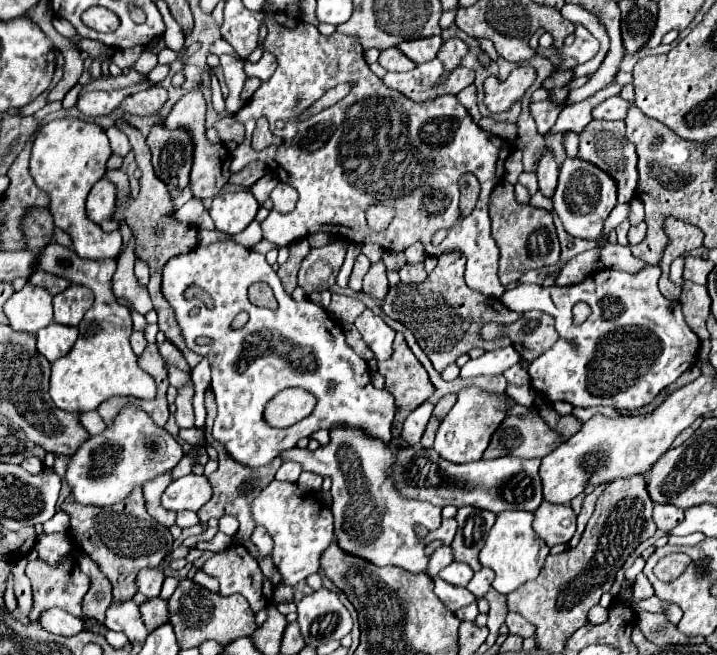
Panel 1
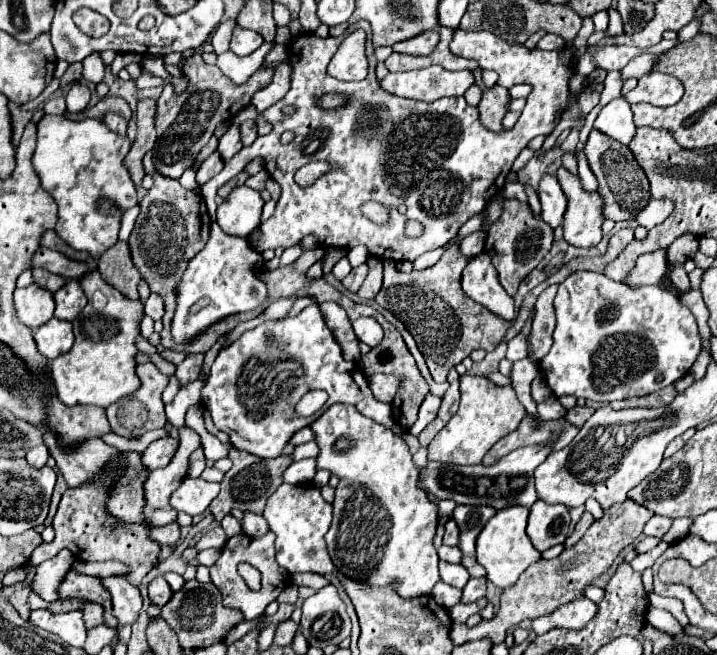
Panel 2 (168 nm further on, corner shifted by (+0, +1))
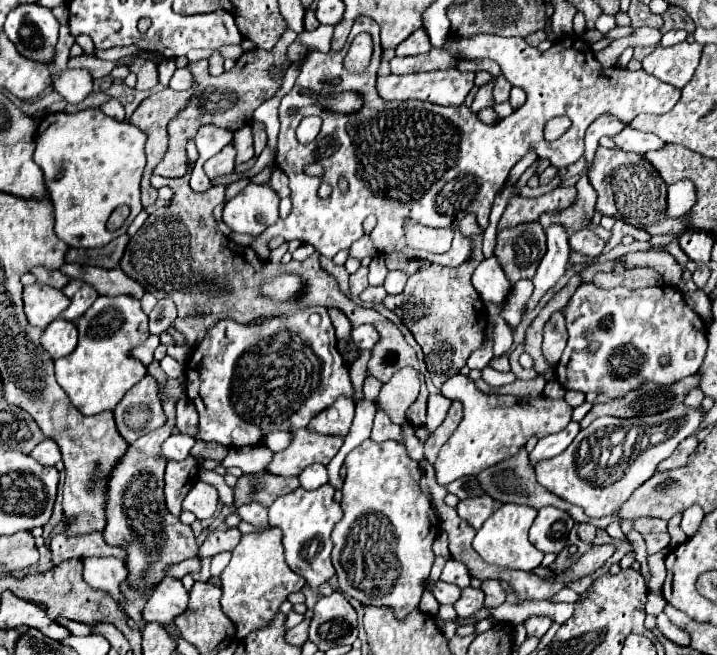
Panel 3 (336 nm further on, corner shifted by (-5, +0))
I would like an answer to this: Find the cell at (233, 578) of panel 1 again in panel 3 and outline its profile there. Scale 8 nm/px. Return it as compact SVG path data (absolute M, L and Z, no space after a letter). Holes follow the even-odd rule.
M270 527L264 533L242 535L242 541L232 551L232 559L220 577L220 605L224 615L234 623L238 639L244 639L252 631L268 627L286 597L306 585L306 581L286 565L282 549L282 531L278 531L276 527Z

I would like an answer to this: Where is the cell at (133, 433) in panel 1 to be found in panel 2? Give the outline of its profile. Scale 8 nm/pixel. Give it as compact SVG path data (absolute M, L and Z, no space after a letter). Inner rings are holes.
M171 436L155 440L141 454L141 464L145 466L145 470L163 468L163 466L167 466L171 462L173 454L177 452L177 446L179 446L179 442L175 438L171 438Z

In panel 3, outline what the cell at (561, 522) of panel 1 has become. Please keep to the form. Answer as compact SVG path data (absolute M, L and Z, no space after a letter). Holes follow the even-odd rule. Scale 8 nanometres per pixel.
M542 507L530 527L530 543L542 553L560 553L572 531L572 517L556 507Z

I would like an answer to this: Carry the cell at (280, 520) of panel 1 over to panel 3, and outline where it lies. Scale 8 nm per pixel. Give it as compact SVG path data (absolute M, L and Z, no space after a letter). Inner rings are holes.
M330 483L314 491L306 491L298 487L296 491L278 497L268 509L270 527L280 527L284 533L284 551L286 551L288 567L298 575L302 575L306 579L306 585L314 589L318 589L322 583L334 577L334 567L330 561L330 553L334 545L330 533L338 523L338 519L342 519L342 509L332 499L334 491L336 489Z

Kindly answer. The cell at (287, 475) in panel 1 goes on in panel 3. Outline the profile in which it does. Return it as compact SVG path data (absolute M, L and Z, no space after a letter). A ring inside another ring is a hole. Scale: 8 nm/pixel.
M314 463L314 465L308 465L302 473L300 473L300 483L304 489L318 489L322 485L328 483L328 471L324 465L320 463Z

